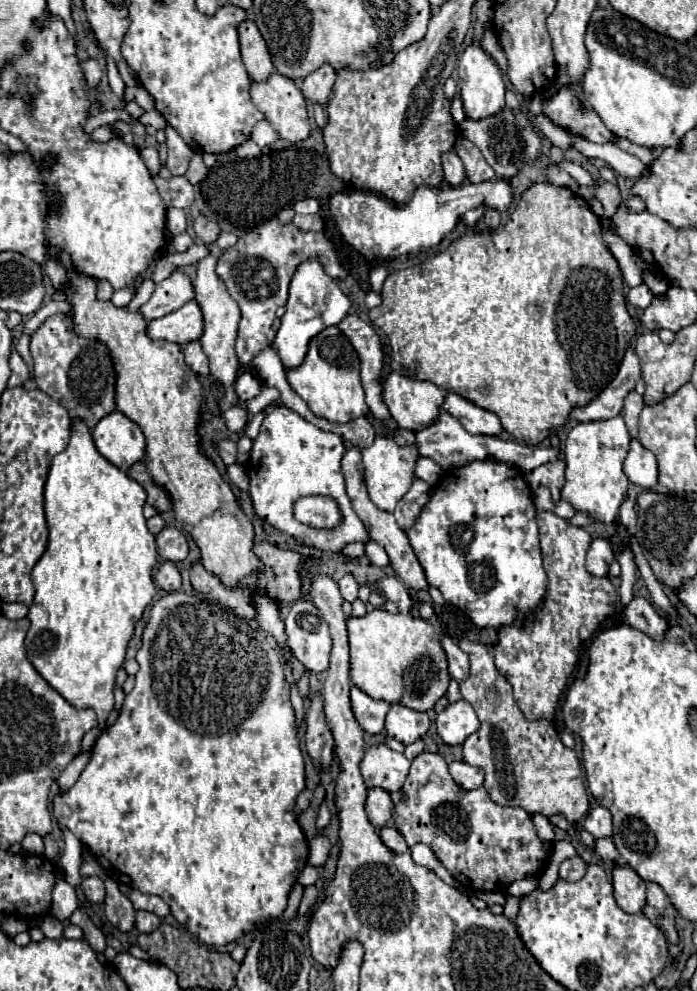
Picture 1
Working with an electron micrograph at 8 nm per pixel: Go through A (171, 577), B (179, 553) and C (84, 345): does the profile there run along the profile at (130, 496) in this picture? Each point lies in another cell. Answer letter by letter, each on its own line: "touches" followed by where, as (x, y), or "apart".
A: touches (153, 575)
B: touches (156, 547)
C: touches (83, 423)

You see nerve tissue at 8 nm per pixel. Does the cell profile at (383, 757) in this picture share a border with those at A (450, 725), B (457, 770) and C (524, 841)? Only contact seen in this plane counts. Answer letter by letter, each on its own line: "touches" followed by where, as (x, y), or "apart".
A: apart
B: apart
C: touches (405, 779)

